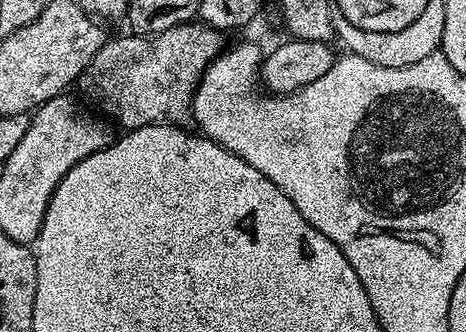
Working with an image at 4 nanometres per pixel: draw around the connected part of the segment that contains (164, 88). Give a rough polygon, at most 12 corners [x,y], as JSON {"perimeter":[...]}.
{"perimeter":[[223,32],[107,38],[79,77],[122,129],[189,128]]}

